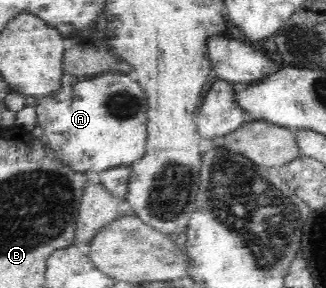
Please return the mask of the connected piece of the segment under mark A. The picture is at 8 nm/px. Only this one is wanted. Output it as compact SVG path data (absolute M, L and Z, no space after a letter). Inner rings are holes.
M110 69L92 76L65 74L58 89L37 97L36 102L37 120L44 129L42 136L54 149L58 159L74 170L97 177L110 168L131 168L146 154L148 97L133 74Z

